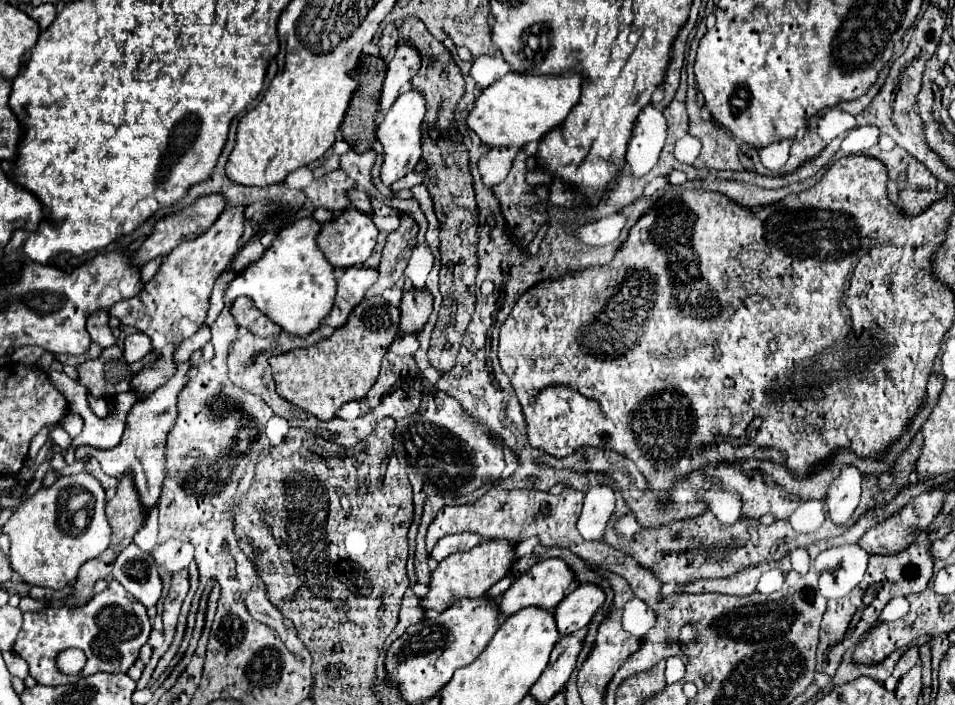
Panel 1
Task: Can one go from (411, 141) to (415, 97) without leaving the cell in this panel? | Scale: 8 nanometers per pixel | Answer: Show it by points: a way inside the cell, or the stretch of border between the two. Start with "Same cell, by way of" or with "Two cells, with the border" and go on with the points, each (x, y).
Same cell, by way of (408, 119)

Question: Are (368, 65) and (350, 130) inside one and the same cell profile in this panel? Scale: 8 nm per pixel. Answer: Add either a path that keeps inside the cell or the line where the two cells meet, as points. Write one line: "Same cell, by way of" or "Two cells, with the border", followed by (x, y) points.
Same cell, by way of (361, 99)

